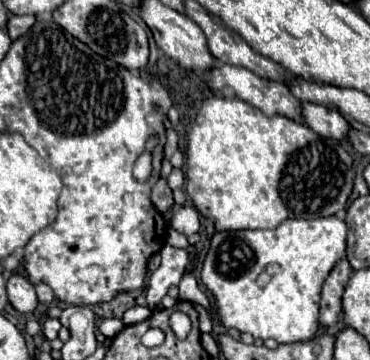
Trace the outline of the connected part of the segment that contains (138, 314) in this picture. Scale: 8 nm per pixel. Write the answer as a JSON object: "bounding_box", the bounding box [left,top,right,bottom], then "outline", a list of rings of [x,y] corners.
{"bounding_box":[123,306,151,326],"outline":[[[133,306],[133,308],[129,308],[129,310],[125,312],[123,322],[125,322],[127,326],[131,326],[131,324],[139,324],[139,322],[147,320],[149,316],[151,316],[151,310],[149,310],[147,306]]]}

